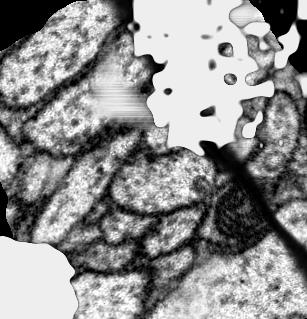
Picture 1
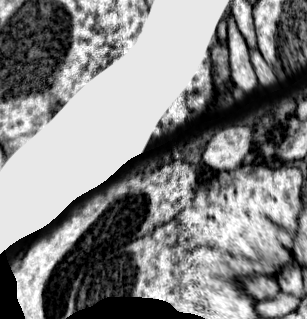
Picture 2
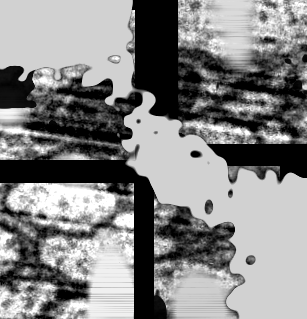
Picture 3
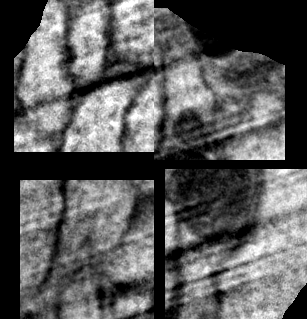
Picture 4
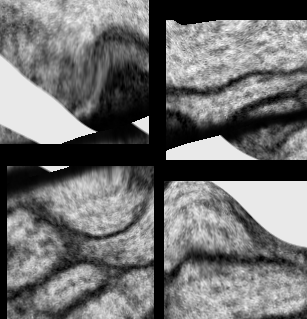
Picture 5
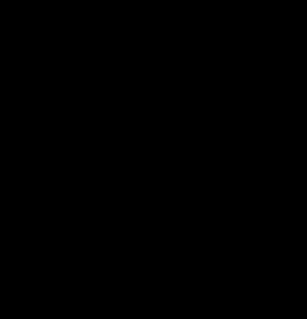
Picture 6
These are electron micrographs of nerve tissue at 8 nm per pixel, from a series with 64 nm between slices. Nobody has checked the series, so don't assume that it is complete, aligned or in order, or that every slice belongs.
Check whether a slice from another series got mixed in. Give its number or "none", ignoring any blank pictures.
2

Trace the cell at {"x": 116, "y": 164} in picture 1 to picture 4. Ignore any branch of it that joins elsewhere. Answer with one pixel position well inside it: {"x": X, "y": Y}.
{"x": 79, "y": 315}

